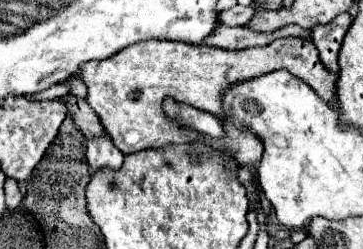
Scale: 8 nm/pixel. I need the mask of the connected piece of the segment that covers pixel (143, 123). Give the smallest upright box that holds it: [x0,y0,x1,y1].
[80,37,338,153]

